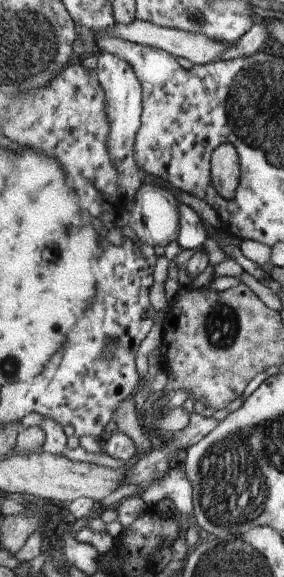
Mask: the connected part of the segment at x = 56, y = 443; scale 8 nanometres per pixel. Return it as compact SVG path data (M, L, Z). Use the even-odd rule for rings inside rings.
M33 412L33 414L27 414L21 424L19 424L19 430L23 428L43 428L47 432L47 442L43 446L43 454L55 454L55 456L63 456L67 448L67 436L71 430L67 430L63 424L59 424L57 420L45 416L45 414L39 414L39 412Z

